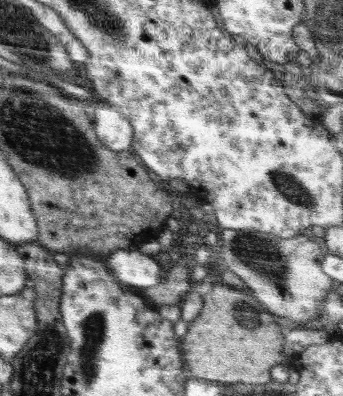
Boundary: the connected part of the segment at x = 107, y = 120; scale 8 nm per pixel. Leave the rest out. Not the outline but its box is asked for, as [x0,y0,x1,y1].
[94,100,133,152]

